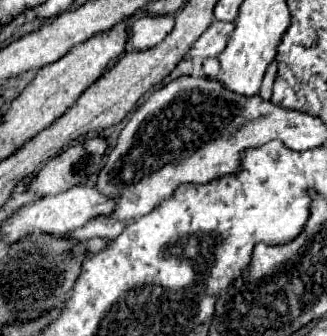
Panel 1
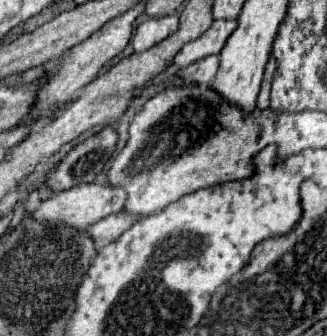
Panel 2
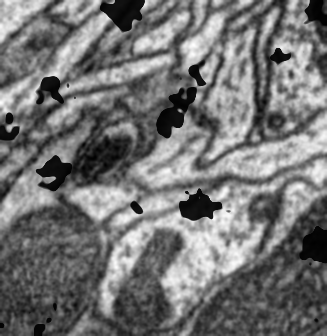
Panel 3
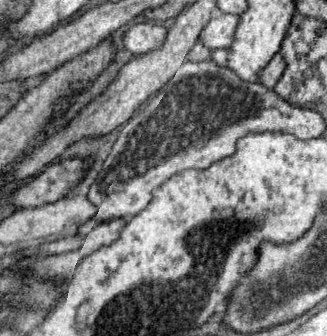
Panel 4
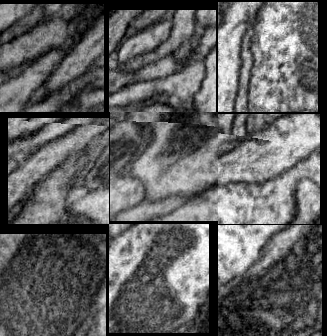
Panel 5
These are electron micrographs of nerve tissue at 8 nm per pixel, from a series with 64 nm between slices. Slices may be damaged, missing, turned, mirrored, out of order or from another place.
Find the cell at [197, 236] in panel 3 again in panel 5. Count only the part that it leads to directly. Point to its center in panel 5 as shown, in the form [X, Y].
[153, 278]

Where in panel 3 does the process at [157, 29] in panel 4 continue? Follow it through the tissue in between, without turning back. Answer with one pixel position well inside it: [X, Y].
[159, 38]

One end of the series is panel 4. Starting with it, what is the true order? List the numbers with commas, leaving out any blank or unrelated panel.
4, 1, 2, 5, 3

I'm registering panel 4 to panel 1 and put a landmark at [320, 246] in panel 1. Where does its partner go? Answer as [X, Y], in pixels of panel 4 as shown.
[323, 238]

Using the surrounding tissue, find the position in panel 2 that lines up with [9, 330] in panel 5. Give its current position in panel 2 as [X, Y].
[1, 321]

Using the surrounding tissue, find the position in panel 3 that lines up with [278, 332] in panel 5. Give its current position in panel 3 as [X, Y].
[272, 331]

